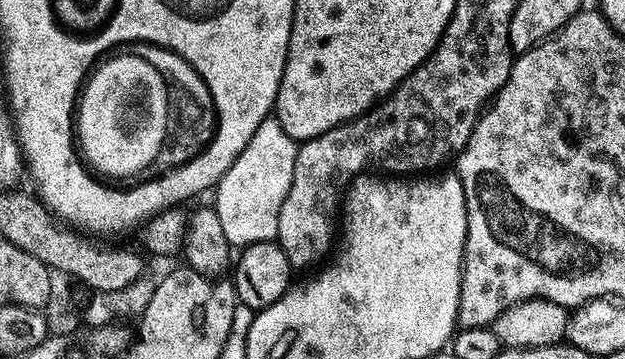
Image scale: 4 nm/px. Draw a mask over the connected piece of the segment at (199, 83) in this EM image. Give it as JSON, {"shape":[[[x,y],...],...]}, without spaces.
{"shape":[[[132,40],[113,44],[109,51],[110,56],[129,56],[131,53],[143,56],[153,68],[166,77],[167,81],[172,82],[173,87],[175,84],[186,95],[183,100],[171,99],[166,141],[160,146],[152,165],[155,173],[170,172],[200,155],[202,149],[214,138],[216,105],[210,96],[210,85],[202,79],[202,73],[194,69],[193,64],[189,64],[175,49],[164,48],[160,44],[152,44],[145,40]]]}

